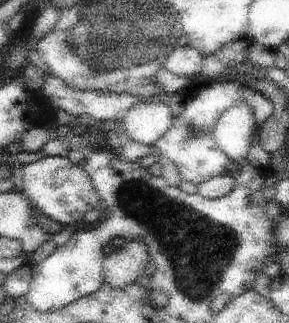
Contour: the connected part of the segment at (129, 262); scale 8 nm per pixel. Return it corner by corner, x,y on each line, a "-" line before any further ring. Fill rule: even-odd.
127,240
121,249
105,255
105,282
117,289
124,288
135,283
150,262
147,246
142,241

